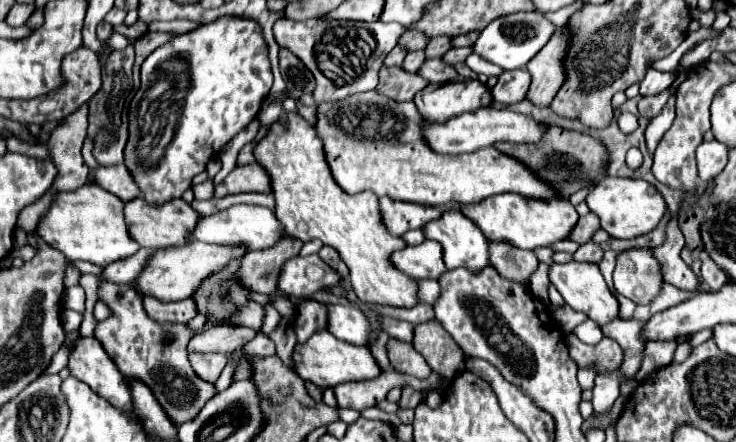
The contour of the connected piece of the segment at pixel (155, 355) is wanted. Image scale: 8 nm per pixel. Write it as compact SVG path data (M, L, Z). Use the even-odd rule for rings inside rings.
M102 282L98 290L100 302L104 302L112 312L112 316L98 322L94 330L94 336L102 342L106 354L114 360L114 364L124 376L138 378L152 388L156 400L162 404L168 418L176 426L180 426L186 420L192 420L198 414L198 410L214 396L214 386L200 380L194 374L188 362L186 344L190 338L215 327L216 324L207 322L204 328L198 330L188 330L184 324L160 324L148 318L142 306L142 296L134 288ZM170 338L174 340L168 342Z

